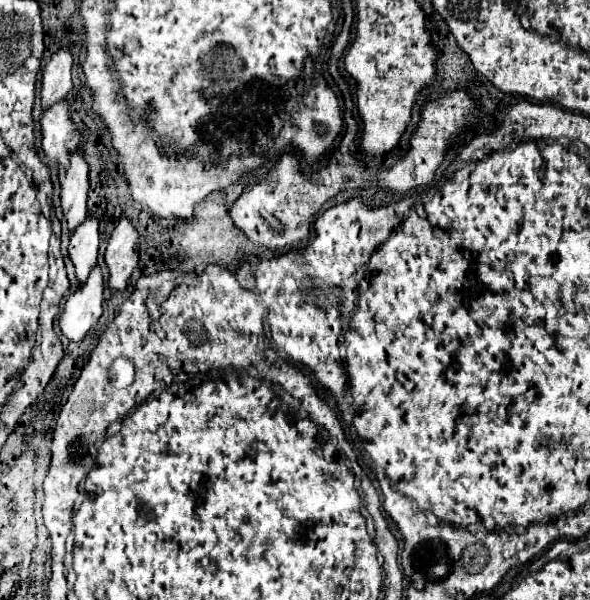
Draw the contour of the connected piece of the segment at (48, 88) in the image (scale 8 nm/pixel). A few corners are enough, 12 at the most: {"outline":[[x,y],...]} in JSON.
{"outline":[[59,49],[41,79],[47,111],[71,91],[73,57]]}

